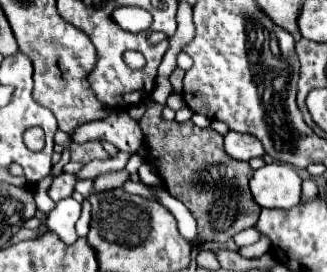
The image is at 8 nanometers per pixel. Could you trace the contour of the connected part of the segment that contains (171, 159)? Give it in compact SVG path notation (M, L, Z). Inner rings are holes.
M153 99L145 103L147 111L139 125L145 133L149 147L149 163L161 169L169 193L179 199L195 217L201 243L221 241L225 243L235 233L253 227L261 213L261 207L253 201L249 191L249 179L253 169L245 161L231 159L223 149L223 135L215 129L199 129L193 121L175 123L161 119L161 105ZM211 169L225 169L227 173L217 181L203 181L203 173Z

